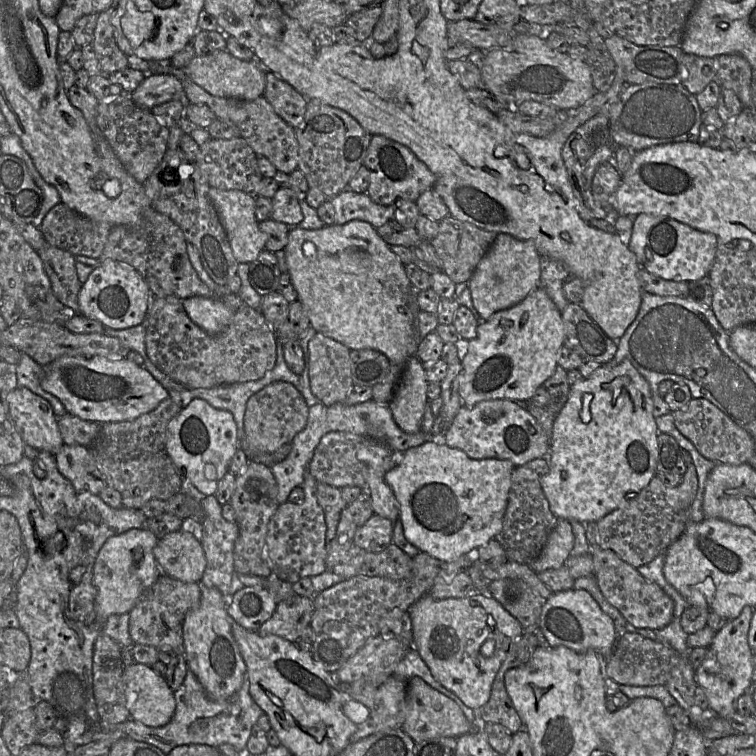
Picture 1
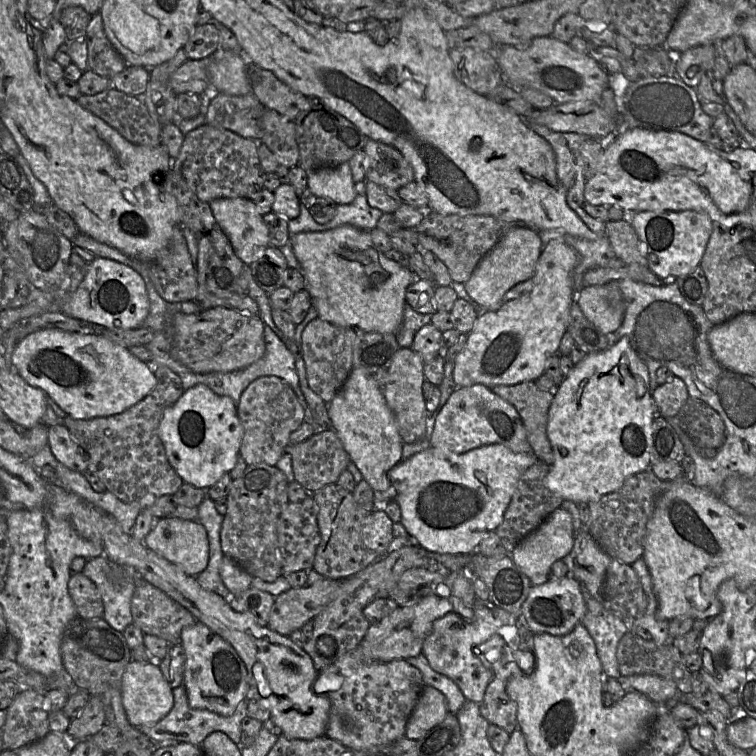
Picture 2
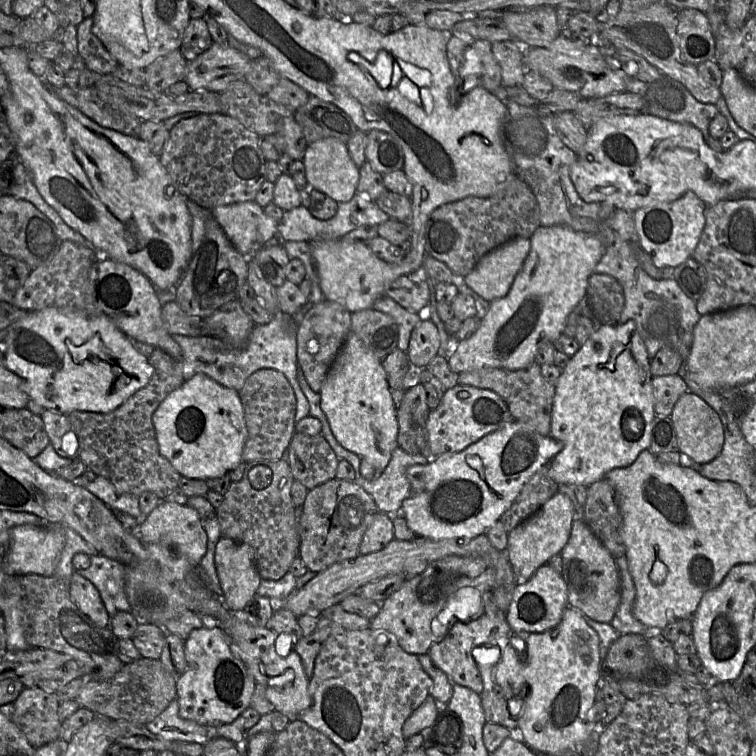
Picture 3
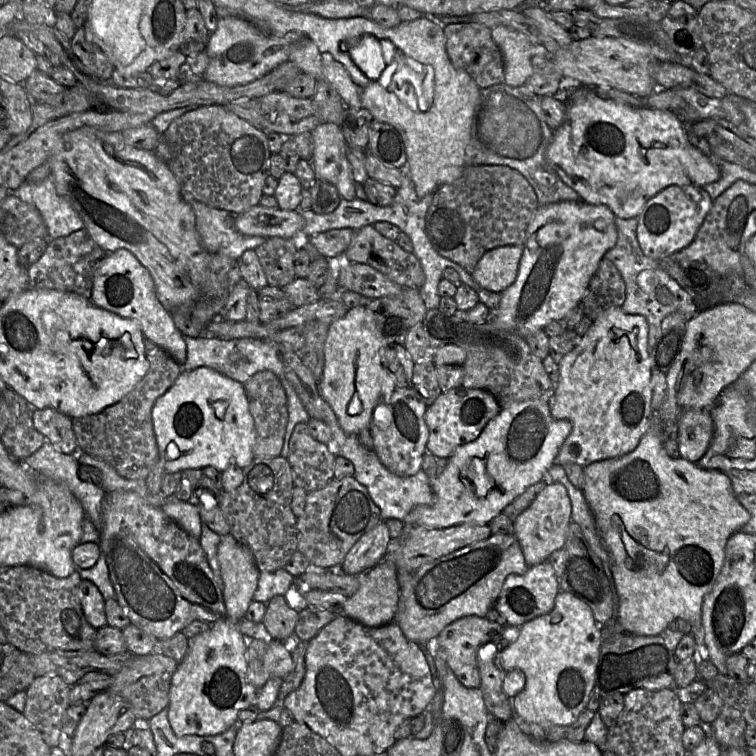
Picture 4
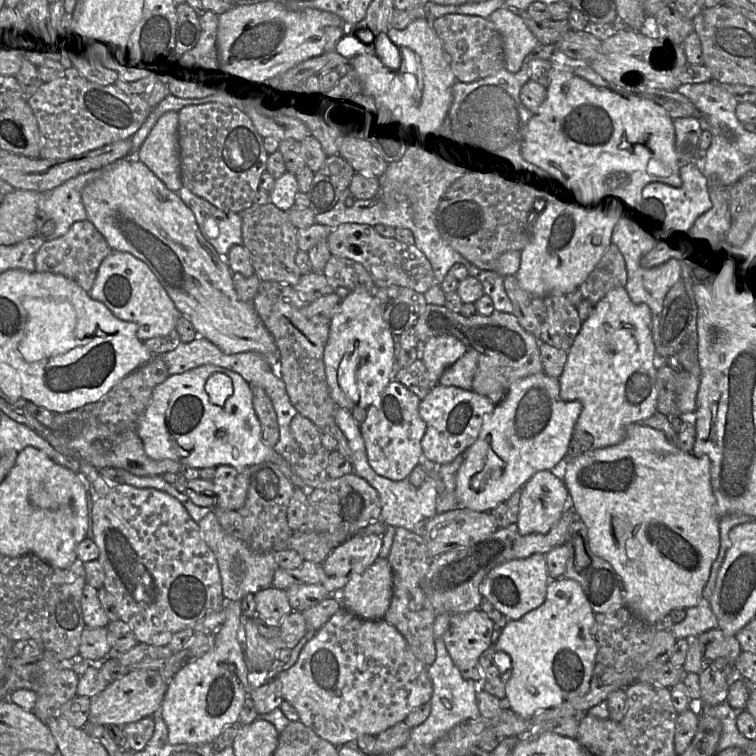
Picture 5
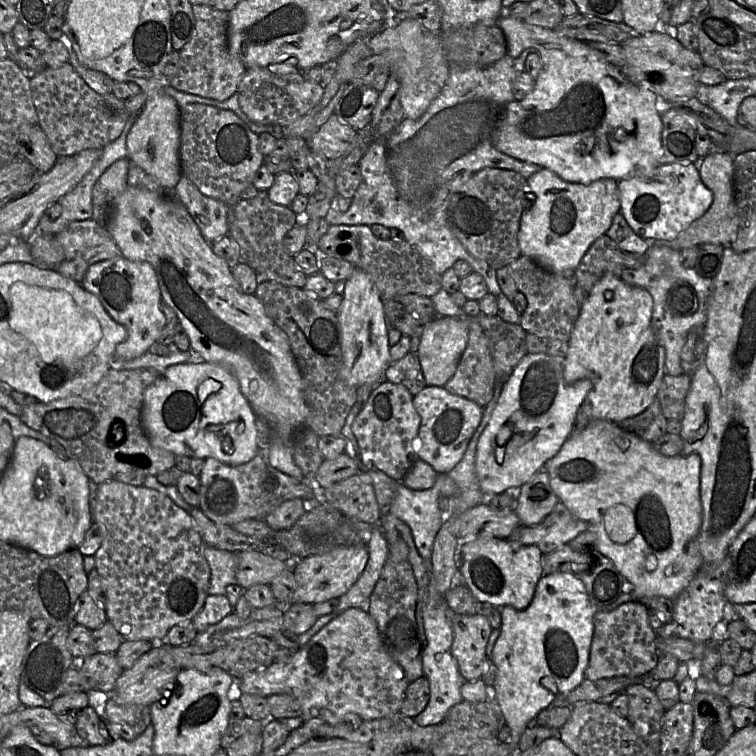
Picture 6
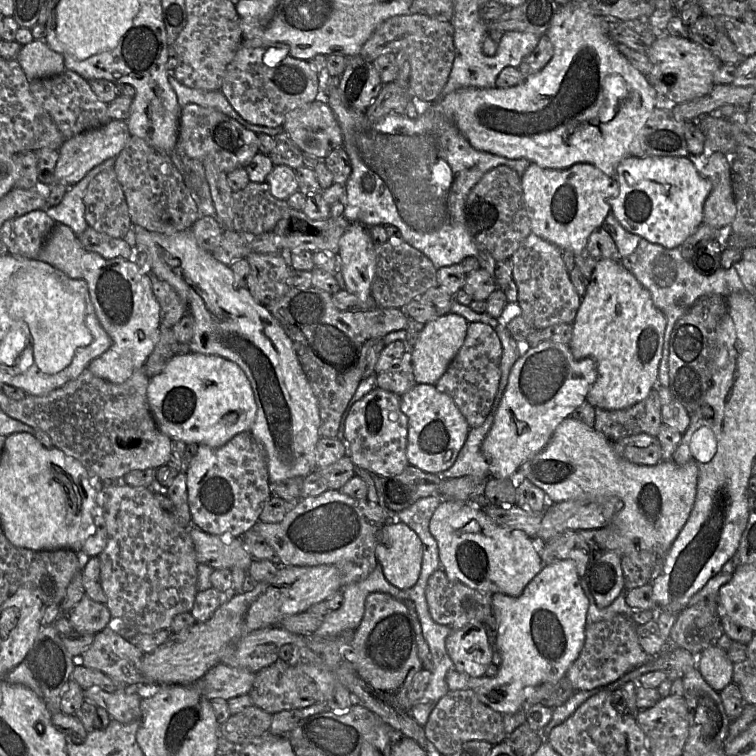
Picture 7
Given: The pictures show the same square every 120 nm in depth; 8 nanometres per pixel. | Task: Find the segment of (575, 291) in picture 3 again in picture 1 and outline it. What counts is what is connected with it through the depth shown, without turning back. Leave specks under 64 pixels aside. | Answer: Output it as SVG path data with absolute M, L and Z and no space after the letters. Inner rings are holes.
M539 287L523 301L498 311L477 327L475 338L462 349L462 371L459 374L459 396L462 405L472 407L479 402L508 399L518 403L531 401L535 391L544 384L558 366L560 349L565 343L565 327L562 314L546 291Z

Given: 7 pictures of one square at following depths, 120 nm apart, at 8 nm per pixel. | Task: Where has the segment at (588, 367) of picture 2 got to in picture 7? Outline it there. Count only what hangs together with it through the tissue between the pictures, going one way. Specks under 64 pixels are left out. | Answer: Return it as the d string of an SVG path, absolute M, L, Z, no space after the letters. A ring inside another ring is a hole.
M599 261L581 298L568 344L575 359L591 358L596 365L597 378L586 400L594 407L622 410L645 399L656 387L666 324L650 292L620 261Z

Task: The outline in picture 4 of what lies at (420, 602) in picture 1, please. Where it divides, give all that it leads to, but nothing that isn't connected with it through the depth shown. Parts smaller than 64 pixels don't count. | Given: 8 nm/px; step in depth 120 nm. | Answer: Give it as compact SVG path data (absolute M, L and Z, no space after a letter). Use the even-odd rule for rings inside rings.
M466 616L447 625L437 636L448 666L464 686L480 688L479 656L483 657L488 649L494 652L495 656L498 651L502 651L508 645L508 637L506 637L504 630L502 625L487 617Z

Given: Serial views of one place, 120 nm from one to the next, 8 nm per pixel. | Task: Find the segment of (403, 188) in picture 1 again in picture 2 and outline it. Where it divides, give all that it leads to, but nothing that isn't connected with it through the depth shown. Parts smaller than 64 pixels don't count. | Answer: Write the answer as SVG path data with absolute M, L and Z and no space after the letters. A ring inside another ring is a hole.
M368 138L363 150L368 156L366 180L396 191L414 181L411 165L393 146Z

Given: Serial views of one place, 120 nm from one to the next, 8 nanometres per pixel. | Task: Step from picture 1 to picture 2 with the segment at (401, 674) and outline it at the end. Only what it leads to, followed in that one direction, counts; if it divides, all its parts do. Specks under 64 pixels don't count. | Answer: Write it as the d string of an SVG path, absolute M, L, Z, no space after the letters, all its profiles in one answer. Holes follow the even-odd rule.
M423 654L405 660L421 672L425 686L435 688L445 696L449 712L456 714L467 701L458 685L450 678L434 671Z

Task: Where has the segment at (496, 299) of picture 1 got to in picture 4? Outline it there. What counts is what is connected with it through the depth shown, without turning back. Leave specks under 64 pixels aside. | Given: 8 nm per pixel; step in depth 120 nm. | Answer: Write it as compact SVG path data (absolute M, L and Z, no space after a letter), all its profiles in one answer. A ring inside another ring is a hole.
M506 245L486 252L472 272L484 289L502 293L514 283L519 271L523 245Z

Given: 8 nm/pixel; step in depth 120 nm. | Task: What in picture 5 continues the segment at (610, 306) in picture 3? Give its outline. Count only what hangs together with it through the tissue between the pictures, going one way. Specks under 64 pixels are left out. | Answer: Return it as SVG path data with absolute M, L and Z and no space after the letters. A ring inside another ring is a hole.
M610 245L585 281L579 286L582 299L595 306L611 290L625 287L627 271L623 256Z

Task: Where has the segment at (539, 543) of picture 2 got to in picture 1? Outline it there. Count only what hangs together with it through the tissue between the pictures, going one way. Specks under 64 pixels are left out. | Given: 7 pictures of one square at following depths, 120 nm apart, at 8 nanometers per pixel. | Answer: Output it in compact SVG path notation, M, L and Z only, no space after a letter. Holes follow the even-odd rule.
M559 519L548 536L538 557L529 566L536 572L557 569L564 565L574 546L572 524L567 519Z

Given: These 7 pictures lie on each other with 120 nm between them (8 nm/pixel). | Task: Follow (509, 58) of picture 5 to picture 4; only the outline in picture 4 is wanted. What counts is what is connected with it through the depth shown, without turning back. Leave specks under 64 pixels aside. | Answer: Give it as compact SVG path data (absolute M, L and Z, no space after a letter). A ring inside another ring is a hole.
M496 26L491 32L503 56L504 83L511 87L526 84L532 74L534 45L525 34L506 26Z

